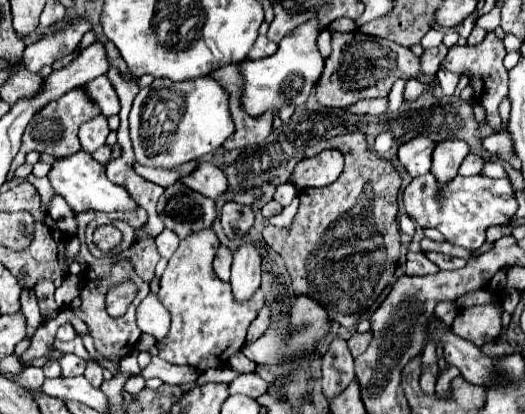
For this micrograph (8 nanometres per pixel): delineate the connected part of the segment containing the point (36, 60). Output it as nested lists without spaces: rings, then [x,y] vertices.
[[[78,20],[72,26],[64,28],[62,32],[54,32],[50,36],[26,46],[22,64],[33,73],[38,73],[38,70],[46,64],[52,66],[54,60],[64,58],[66,54],[74,52],[76,46],[80,44],[84,32],[88,32],[88,30],[90,30],[90,22]]]

